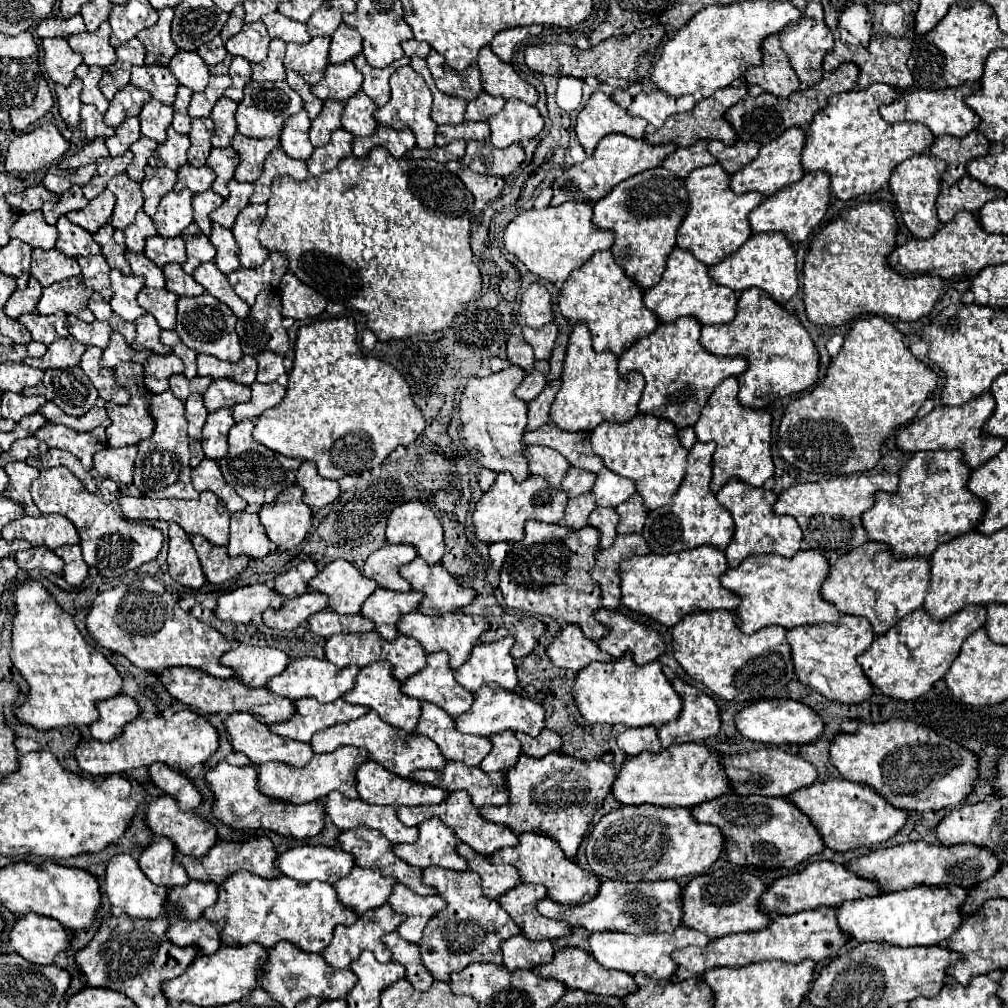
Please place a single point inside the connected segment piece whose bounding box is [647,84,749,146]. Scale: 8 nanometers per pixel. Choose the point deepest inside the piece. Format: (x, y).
(706, 120)

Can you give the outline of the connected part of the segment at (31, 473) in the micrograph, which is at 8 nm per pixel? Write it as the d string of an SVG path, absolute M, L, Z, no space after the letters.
M11 462L5 466L5 472L9 474L9 484L3 496L19 502L27 516L39 516L41 512L31 498L31 482L39 476L39 470L27 462Z

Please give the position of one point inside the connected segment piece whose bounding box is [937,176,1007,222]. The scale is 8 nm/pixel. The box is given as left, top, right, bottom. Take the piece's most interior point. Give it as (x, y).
(969, 194)

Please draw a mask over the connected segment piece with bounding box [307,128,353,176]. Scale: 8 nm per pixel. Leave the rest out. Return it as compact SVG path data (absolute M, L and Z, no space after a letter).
M339 128L335 134L331 134L331 142L327 146L315 148L311 158L307 160L307 168L311 176L319 176L331 168L335 168L343 158L353 154L353 136Z

